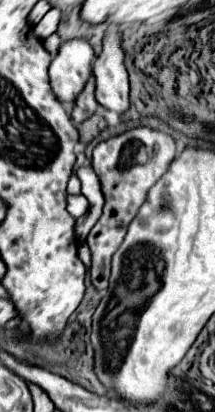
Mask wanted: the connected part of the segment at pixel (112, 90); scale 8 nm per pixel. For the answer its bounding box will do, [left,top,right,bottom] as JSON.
[92,32,128,114]

